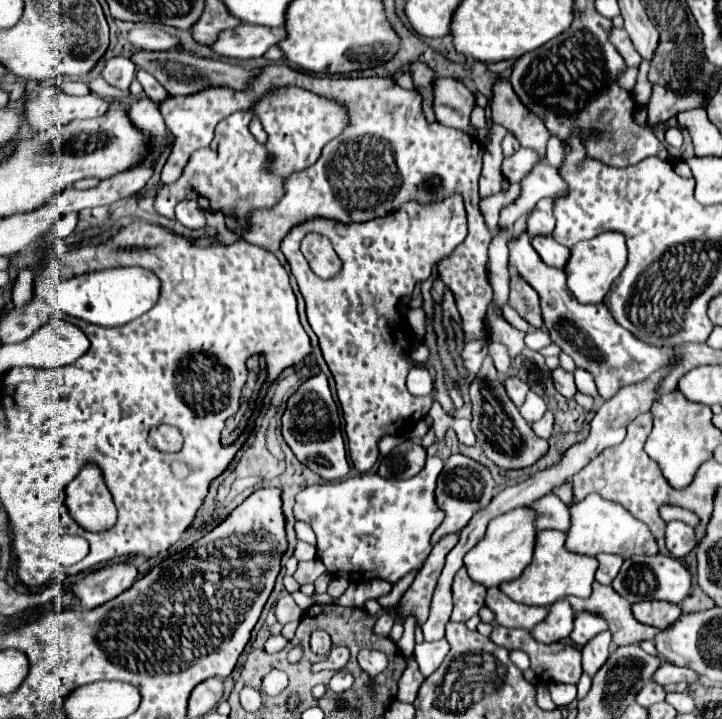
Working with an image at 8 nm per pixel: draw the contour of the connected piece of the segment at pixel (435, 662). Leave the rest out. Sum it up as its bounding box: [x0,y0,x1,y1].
[414,638,450,676]

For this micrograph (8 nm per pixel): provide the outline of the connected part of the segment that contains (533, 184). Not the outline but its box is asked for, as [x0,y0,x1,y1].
[500,162,568,228]

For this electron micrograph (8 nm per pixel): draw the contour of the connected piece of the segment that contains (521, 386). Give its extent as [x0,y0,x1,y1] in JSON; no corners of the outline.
[506,376,528,408]

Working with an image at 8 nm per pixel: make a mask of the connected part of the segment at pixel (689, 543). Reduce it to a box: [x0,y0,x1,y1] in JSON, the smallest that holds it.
[666,522,696,558]

